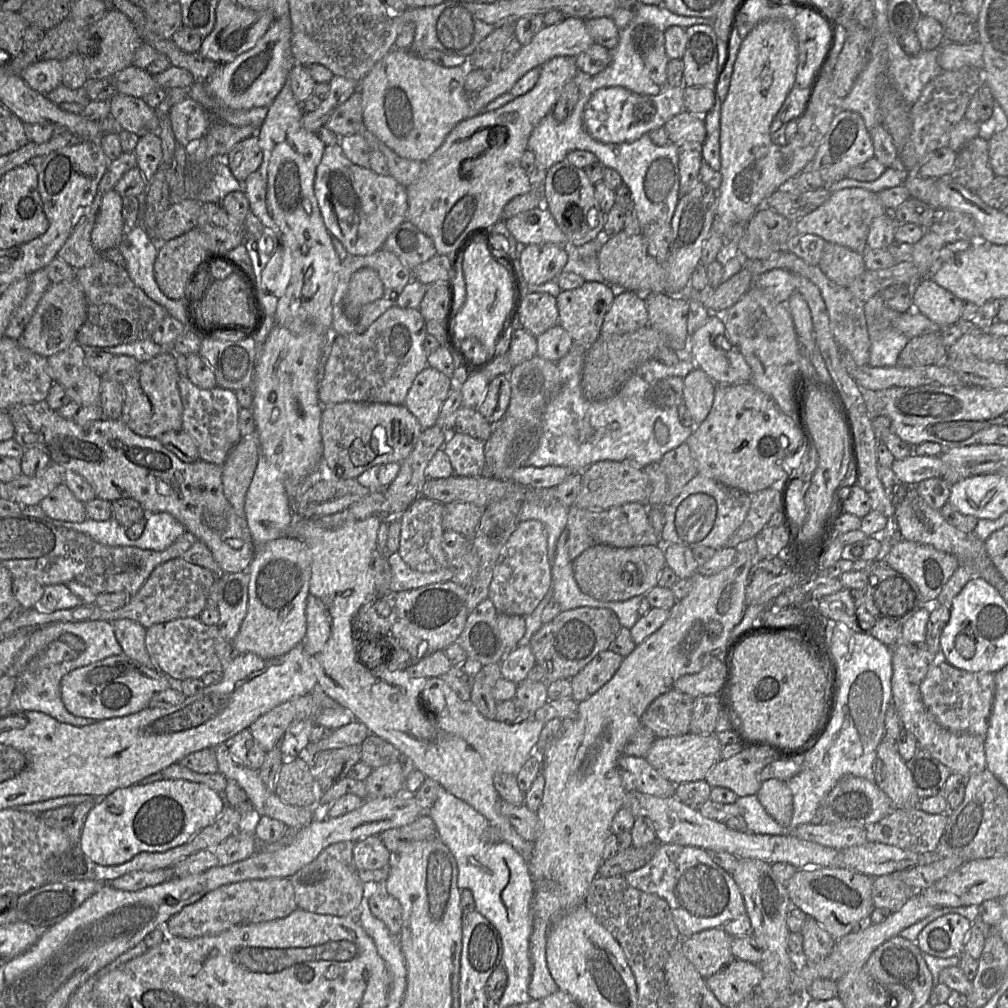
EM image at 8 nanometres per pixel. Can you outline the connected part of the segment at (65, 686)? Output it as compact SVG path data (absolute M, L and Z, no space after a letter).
M122 654L68 672L61 679L60 690L63 704L71 714L100 721L139 712L149 707L154 694L174 685L160 671L150 669Z

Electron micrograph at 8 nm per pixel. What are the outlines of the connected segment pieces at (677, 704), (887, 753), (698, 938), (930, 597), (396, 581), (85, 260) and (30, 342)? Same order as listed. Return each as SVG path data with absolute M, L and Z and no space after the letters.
M673 687L658 696L641 717L641 726L650 729L657 738L689 733L695 698Z
M884 738L877 748L874 762L875 782L881 790L890 798L893 809L918 807L921 798L918 796L914 784L913 775L901 755L899 754L897 742Z
M723 927L703 930L681 940L682 952L699 974L707 979L735 959L732 940L733 937Z
M904 539L893 544L880 559L884 559L891 568L908 577L916 585L926 606L932 606L935 603L945 584L960 566L954 555L937 550L931 545Z
M398 552L387 554L387 561L391 569L389 592L417 589L430 584L451 581L455 570L451 567L434 572L423 573L411 569Z
M102 194L96 195L87 212L58 251L57 257L74 269L90 266L102 256L91 243L91 233L102 197Z
M77 279L52 283L40 298L37 307L17 342L24 348L48 358L74 343L87 317L87 301Z

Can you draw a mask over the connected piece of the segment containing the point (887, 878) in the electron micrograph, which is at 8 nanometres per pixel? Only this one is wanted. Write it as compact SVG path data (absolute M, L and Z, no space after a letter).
M896 873L875 877L872 887L872 900L876 908L885 908L892 913L899 911L917 893L900 880Z

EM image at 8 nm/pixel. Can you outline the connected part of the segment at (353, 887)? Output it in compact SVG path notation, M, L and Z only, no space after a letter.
M344 841L329 845L310 864L289 878L299 909L317 914L350 917L359 921L364 883L353 862L355 843Z

